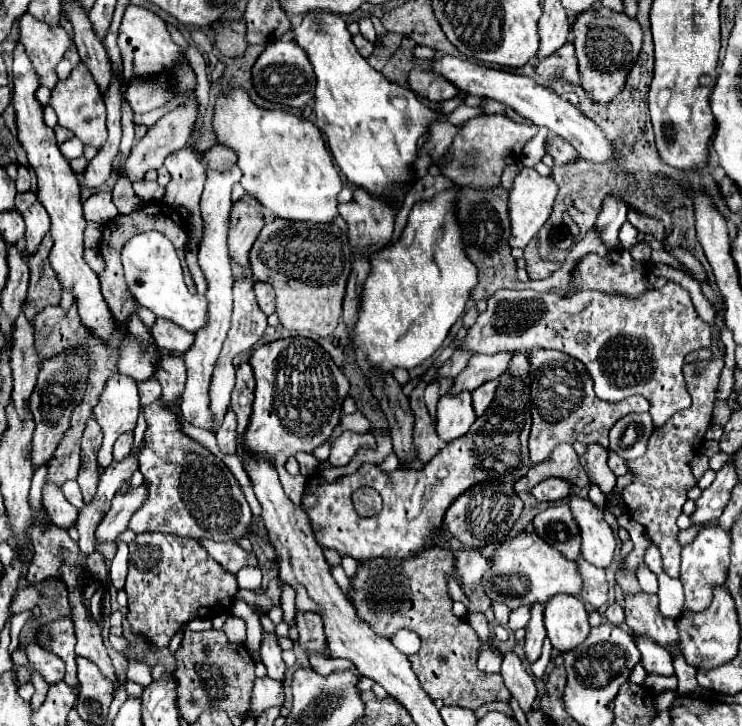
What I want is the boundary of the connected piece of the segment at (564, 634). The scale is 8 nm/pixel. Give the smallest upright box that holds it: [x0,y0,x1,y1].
[544,593,590,653]

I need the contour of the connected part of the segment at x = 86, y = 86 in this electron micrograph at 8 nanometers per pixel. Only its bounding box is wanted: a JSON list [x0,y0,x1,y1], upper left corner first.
[50,63,106,149]

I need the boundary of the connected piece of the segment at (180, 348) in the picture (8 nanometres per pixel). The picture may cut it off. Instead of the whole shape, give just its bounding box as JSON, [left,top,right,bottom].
[152,319,194,355]

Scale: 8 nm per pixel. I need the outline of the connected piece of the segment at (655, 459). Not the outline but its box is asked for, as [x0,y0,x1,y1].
[624,339,724,577]

